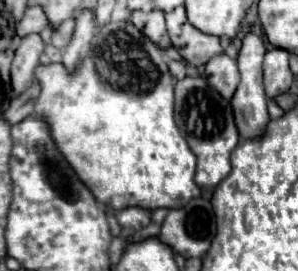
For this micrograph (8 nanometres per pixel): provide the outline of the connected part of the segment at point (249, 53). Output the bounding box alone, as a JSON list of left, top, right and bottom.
[231,32,269,138]

